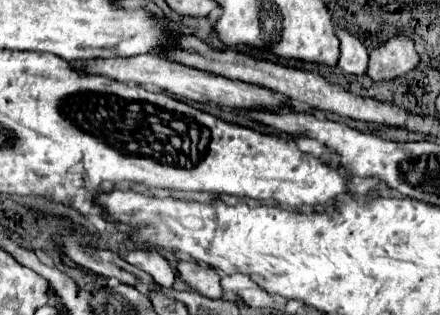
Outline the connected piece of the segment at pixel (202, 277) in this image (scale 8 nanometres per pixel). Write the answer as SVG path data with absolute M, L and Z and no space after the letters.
M180 260L176 266L182 282L186 282L190 288L200 292L206 298L220 298L222 288L220 288L220 276L216 270L210 270L208 266L202 266L198 262L190 260Z

